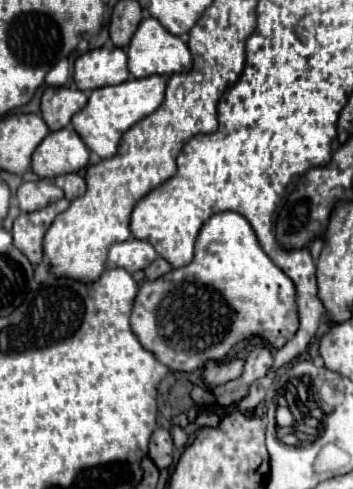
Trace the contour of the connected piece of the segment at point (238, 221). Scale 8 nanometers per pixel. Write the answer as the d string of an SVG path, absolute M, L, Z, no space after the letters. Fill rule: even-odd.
M237 212L213 214L201 228L195 242L195 258L189 266L175 268L157 280L141 284L135 298L131 328L141 344L151 350L171 372L195 372L207 362L221 362L227 352L253 336L263 338L271 348L281 348L299 330L297 292L293 280L263 252L251 224Z

